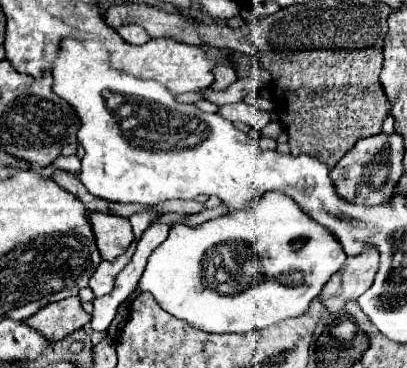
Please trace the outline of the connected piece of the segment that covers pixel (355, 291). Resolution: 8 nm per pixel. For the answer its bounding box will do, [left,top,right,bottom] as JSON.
[320,246,380,314]

